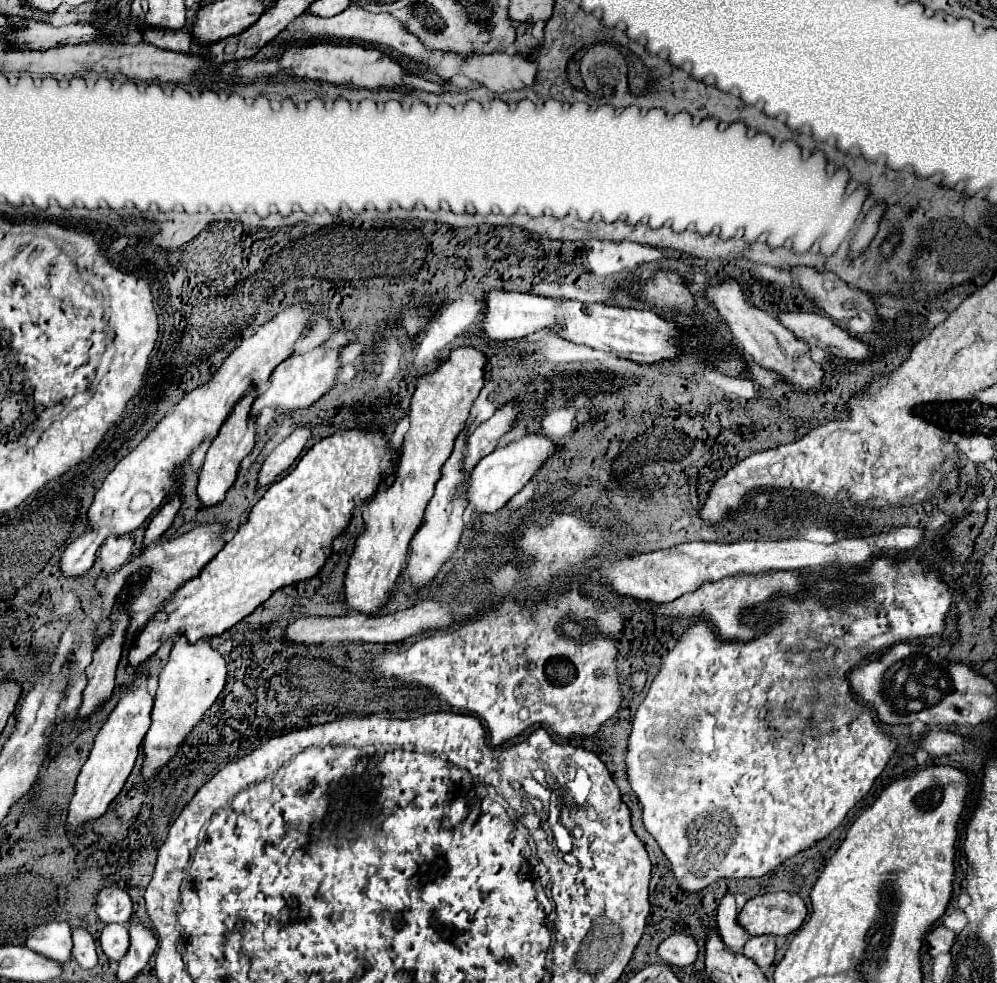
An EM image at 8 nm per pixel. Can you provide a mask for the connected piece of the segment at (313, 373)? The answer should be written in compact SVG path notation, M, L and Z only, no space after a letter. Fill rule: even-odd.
M322 343L322 345L318 345L318 347L314 347L314 349L312 349L312 351L308 351L308 353L302 353L302 355L292 355L292 357L288 357L288 359L286 359L286 361L284 361L284 363L280 363L280 365L278 365L278 367L276 367L276 369L274 369L274 373L272 373L272 377L270 377L270 381L272 381L272 385L270 385L270 387L268 387L268 391L264 391L264 393L262 393L262 395L258 395L258 397L256 397L256 401L254 401L254 405L252 405L252 415L260 415L260 411L262 411L262 409L264 409L264 407L280 407L280 409L286 409L286 411L294 411L294 409L302 409L302 407L310 407L310 405L312 405L312 403L314 403L314 401L318 401L318 399L320 399L320 397L324 397L324 395L326 395L326 393L328 393L328 391L330 391L330 389L332 389L332 387L334 387L334 381L336 381L336 375L338 375L338 369L340 369L340 351L342 351L342 347L344 347L344 345L346 345L346 343L338 343L338 345L332 345L332 343ZM338 345L340 345L340 347L338 347ZM336 347L338 347L338 361L336 361ZM316 361L336 361L336 365L316 365Z

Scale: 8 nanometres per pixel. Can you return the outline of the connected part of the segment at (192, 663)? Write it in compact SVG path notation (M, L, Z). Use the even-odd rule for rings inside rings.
M184 635L174 641L168 663L160 671L160 685L156 691L156 701L152 707L152 725L144 737L144 767L142 775L152 779L158 769L162 769L178 751L192 727L202 719L202 715L212 707L224 689L226 681L226 661L210 645L210 639L200 639L198 643L188 643Z

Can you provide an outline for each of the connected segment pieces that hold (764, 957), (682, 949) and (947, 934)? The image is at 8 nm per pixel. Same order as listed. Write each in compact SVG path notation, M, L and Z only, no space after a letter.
M758 935L750 937L742 951L746 957L750 957L758 967L772 965L774 961L774 935Z
M670 935L664 939L658 947L658 955L676 967L686 967L692 965L698 957L698 945L692 937L688 935Z
M944 925L932 929L932 931L926 935L928 953L930 953L932 957L936 957L936 955L940 955L940 953L948 953L950 947L952 947L952 943L954 943L954 937L956 937L956 933L950 931L950 929L946 929Z

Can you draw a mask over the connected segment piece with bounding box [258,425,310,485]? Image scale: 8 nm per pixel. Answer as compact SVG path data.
M296 427L296 431L286 439L282 441L264 461L262 469L260 469L260 475L258 475L258 483L260 485L268 485L272 483L282 471L286 471L296 459L298 455L302 453L304 445L308 443L310 439L310 427Z

